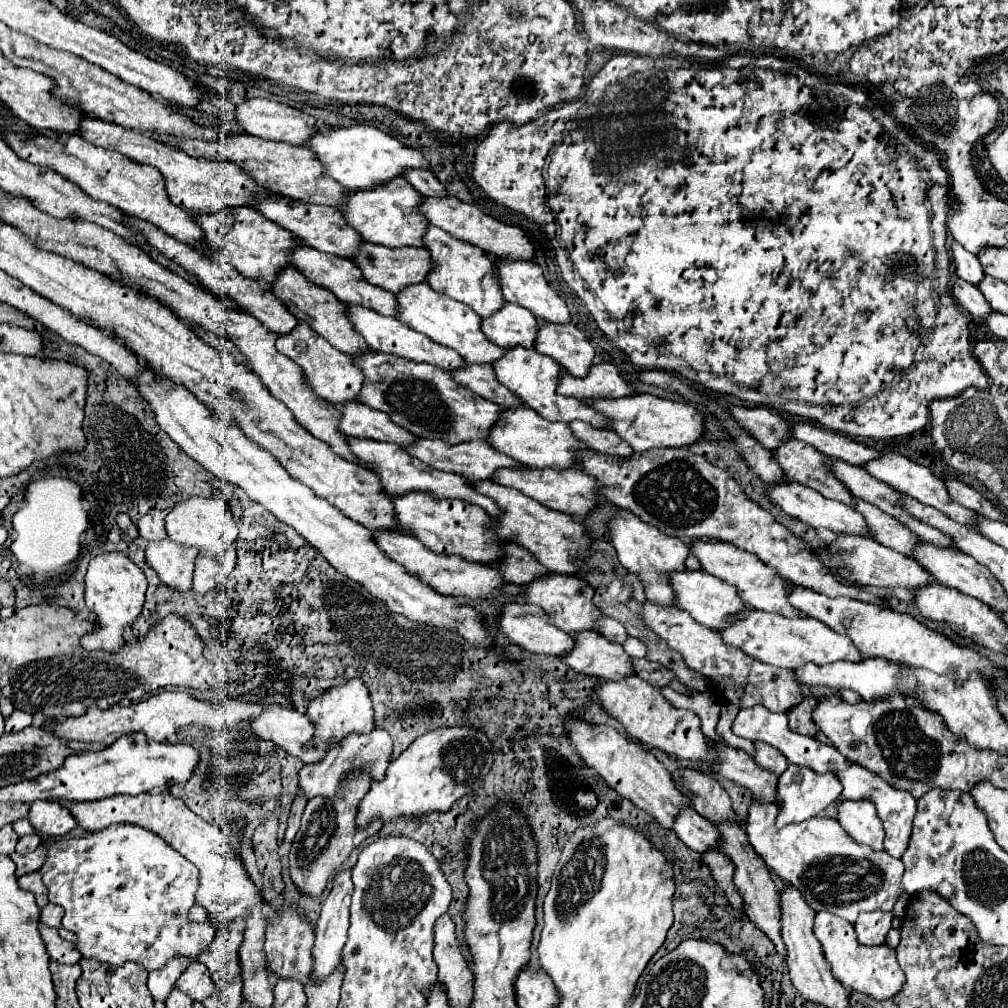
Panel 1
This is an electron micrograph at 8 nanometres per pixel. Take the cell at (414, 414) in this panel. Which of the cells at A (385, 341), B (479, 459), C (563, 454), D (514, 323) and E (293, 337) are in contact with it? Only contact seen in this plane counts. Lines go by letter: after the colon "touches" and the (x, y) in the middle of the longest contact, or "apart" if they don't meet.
A: touches (408, 359)
B: touches (447, 442)
C: touches (493, 424)
D: apart
E: touches (361, 373)

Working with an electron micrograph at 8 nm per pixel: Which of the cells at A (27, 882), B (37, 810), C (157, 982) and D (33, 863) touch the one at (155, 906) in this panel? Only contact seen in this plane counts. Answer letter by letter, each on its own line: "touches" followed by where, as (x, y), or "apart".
A: touches (45, 885)
B: touches (59, 836)
C: touches (169, 960)
D: touches (45, 856)

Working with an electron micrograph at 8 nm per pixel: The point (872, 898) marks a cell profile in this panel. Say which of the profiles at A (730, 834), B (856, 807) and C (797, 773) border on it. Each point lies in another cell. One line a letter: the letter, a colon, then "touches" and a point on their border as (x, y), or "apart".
A: touches (753, 848)
B: touches (854, 839)
C: touches (788, 823)

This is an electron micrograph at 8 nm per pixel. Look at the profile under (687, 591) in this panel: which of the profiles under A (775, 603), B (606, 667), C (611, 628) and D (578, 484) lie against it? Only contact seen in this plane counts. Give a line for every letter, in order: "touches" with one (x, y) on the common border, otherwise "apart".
A: touches (726, 582)
B: apart
C: apart
D: apart

